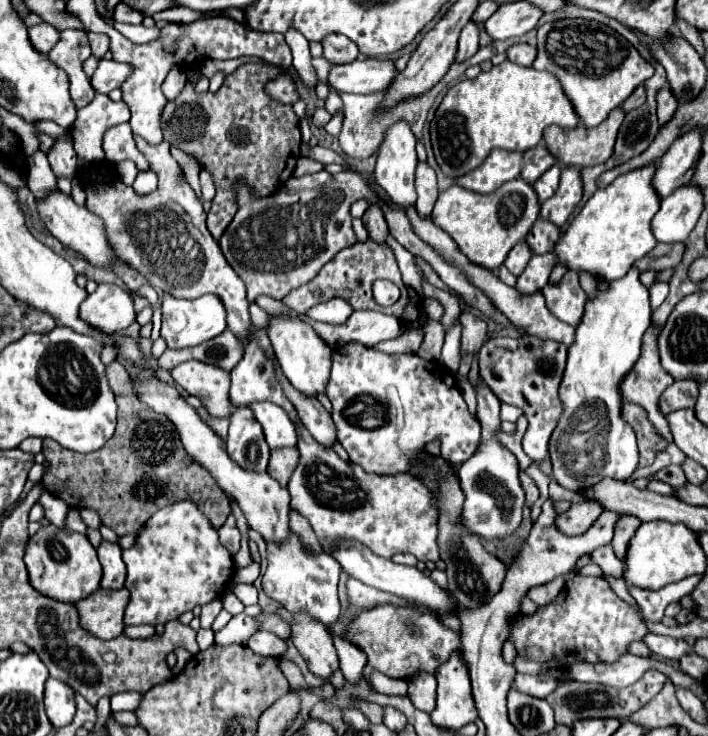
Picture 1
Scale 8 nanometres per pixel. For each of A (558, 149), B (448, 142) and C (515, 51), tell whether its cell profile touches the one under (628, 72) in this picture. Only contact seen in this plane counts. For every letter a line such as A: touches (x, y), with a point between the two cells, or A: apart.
A: touches (600, 122)
B: touches (561, 88)
C: touches (536, 55)

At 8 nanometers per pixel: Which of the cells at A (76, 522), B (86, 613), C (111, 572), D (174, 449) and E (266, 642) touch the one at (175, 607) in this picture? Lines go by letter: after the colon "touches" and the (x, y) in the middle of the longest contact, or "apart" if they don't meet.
A: apart
B: touches (126, 606)
C: touches (125, 566)
D: touches (178, 502)
E: apart

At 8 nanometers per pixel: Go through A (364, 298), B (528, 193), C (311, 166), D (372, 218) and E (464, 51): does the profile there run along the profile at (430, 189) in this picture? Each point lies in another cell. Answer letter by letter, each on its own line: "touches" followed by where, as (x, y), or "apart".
A: apart
B: touches (434, 204)
C: apart
D: apart
E: apart

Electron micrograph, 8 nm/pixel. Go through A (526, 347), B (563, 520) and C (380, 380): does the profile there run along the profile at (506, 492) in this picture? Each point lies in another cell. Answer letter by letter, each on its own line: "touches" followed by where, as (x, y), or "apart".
A: touches (491, 389)
B: apart
C: touches (476, 444)

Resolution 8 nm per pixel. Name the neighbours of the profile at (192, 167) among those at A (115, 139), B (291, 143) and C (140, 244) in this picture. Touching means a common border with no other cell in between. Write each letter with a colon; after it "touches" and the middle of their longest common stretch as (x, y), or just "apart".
A: apart
B: touches (188, 154)
C: touches (176, 161)

